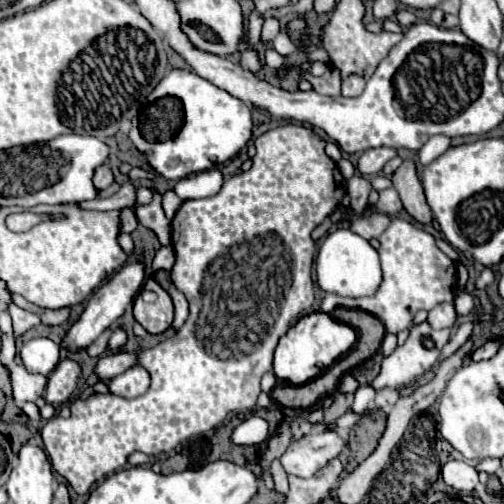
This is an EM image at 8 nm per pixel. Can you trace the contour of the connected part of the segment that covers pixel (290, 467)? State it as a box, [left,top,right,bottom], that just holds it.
[281,431,343,477]

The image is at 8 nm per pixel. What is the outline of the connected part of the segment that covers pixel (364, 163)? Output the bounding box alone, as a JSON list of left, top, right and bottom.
[357,147,397,175]

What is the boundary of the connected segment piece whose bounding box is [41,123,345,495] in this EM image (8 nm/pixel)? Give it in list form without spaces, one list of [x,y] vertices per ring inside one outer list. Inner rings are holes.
[[[295,123],[281,125],[257,137],[255,147],[257,155],[253,157],[253,167],[247,173],[229,177],[213,197],[183,201],[171,221],[171,241],[177,257],[171,269],[171,281],[189,301],[189,317],[185,325],[169,341],[165,339],[155,347],[139,351],[119,349],[117,353],[101,357],[95,365],[95,375],[99,379],[111,379],[133,365],[145,367],[151,375],[151,387],[147,393],[135,399],[94,393],[87,401],[71,403],[71,419],[55,421],[53,417],[43,427],[41,435],[53,469],[77,493],[87,493],[99,479],[123,469],[133,451],[149,455],[169,453],[181,441],[219,427],[227,413],[253,411],[261,393],[259,381],[263,373],[271,369],[279,337],[289,331],[295,319],[311,311],[311,267],[315,259],[311,233],[341,205],[345,179],[335,161],[327,157],[325,141],[309,127],[305,129]]]

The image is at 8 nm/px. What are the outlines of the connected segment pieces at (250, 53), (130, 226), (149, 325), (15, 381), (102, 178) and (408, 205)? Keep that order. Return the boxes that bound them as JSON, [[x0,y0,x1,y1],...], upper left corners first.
[[237,49,263,75],[121,209,137,233],[133,279,173,335],[11,363,47,403],[93,163,113,191],[393,159,431,225]]

